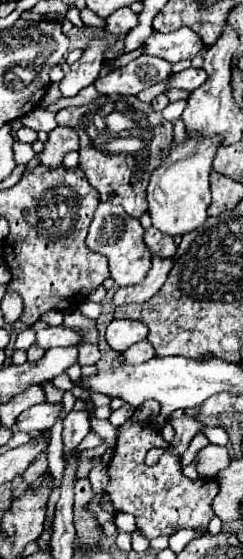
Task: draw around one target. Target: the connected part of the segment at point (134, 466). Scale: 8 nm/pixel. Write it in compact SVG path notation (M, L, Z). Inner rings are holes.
M128 420L120 426L114 458L108 464L110 482L106 486L106 494L110 496L116 512L130 512L136 516L138 530L148 538L170 534L176 528L208 528L212 512L212 500L218 492L216 480L198 480L190 482L182 474L180 458L172 452L164 452L154 466L144 464L144 456L150 448L166 448L168 444L162 440L158 432L150 428L150 424L138 424Z

